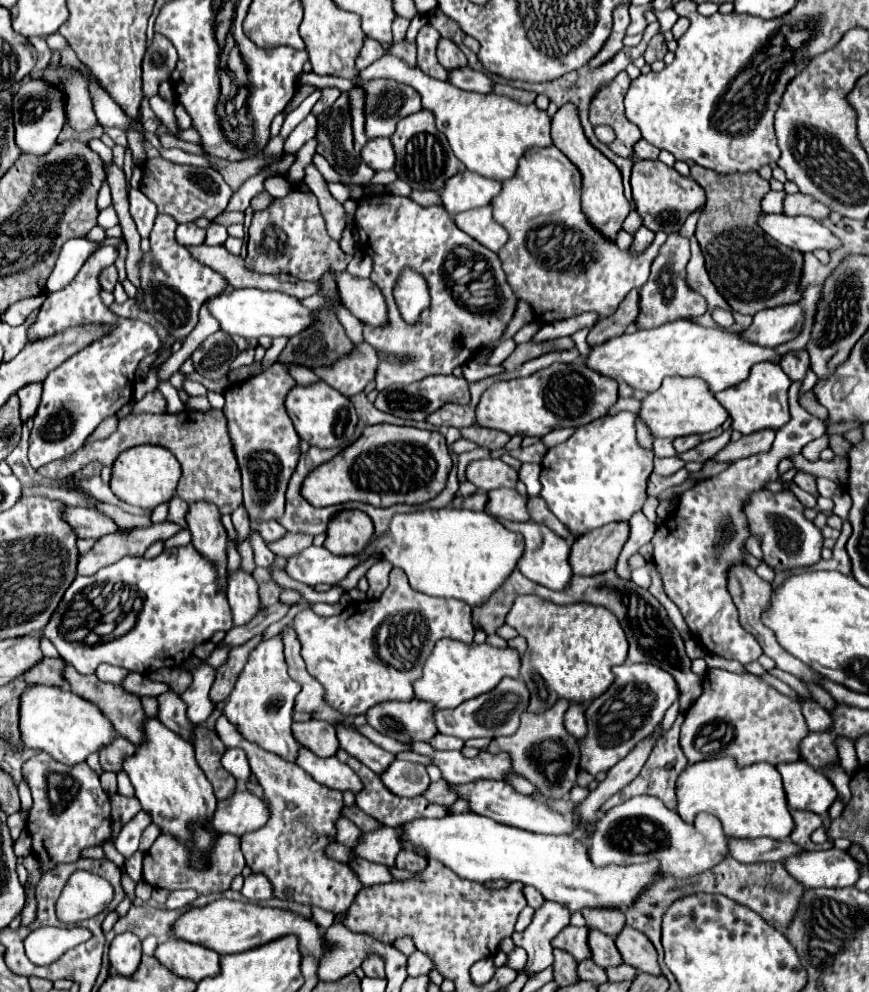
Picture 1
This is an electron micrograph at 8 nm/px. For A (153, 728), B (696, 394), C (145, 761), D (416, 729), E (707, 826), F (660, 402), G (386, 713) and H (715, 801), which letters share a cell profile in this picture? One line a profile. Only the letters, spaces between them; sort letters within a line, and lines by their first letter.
A C
B F
D G
E
H

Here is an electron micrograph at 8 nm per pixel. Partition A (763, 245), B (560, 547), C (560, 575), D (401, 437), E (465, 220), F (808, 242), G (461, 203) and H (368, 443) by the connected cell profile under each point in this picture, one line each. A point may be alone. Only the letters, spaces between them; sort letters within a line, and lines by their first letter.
A
B C
D H
E
F
G

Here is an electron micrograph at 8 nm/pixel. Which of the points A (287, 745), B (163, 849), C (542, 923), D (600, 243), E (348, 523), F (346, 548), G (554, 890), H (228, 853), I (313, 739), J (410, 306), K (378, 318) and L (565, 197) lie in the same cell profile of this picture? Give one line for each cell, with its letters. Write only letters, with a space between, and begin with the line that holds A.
A
B H
C
D L
E F
G
I
J
K

